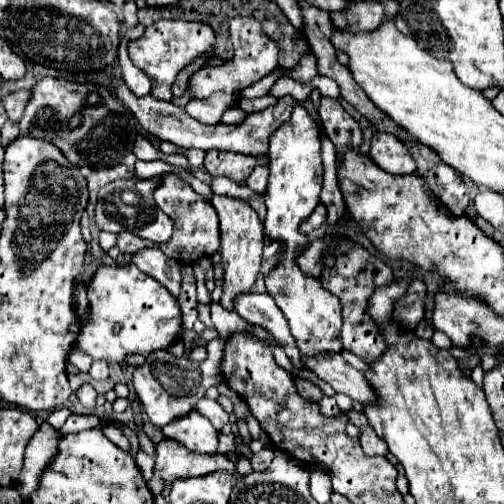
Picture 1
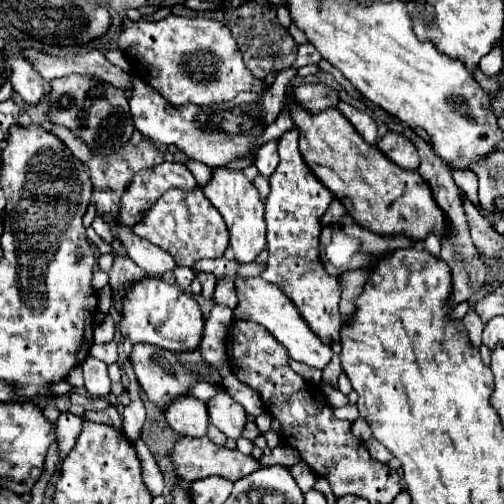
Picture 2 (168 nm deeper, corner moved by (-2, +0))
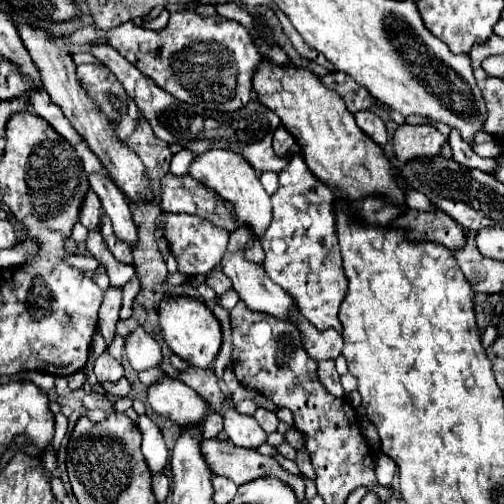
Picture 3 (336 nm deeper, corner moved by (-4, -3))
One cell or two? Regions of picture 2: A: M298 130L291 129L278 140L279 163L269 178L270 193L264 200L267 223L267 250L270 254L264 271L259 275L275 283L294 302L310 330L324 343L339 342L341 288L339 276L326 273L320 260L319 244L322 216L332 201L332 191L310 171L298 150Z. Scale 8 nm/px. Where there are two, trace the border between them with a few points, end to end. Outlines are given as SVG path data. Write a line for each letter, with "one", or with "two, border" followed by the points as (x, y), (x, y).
A: one

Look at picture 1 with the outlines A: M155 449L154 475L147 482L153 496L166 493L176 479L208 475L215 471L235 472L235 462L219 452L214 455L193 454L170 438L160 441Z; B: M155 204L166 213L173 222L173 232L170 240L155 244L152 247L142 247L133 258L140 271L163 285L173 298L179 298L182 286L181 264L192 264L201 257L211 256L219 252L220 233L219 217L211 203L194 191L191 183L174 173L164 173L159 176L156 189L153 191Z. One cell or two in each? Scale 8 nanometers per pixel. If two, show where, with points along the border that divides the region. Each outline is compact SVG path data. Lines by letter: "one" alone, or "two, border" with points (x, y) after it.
A: one
B: two, border (152, 246), (158, 247), (167, 256), (174, 258), (180, 264)

